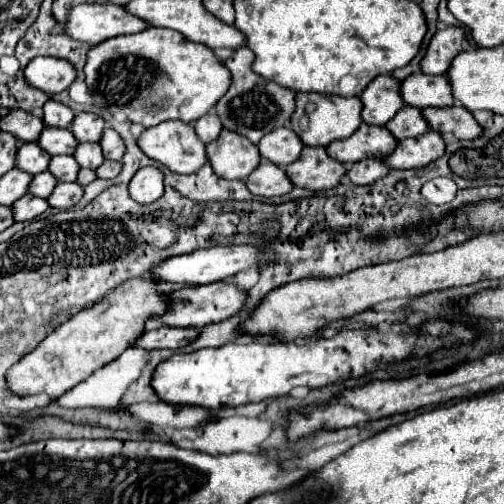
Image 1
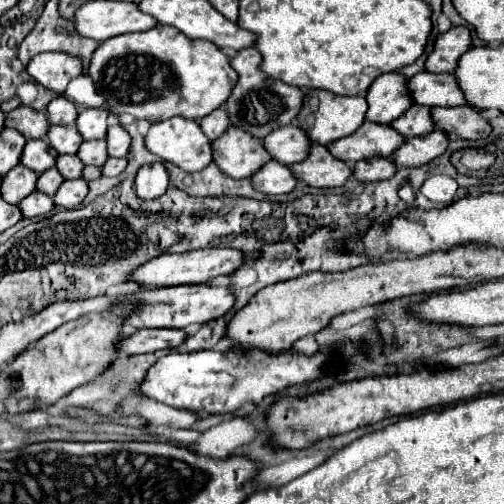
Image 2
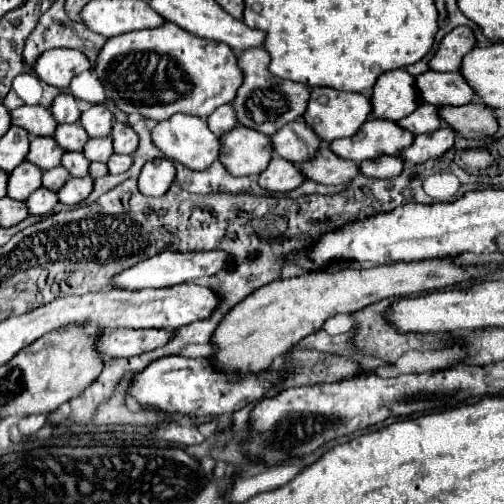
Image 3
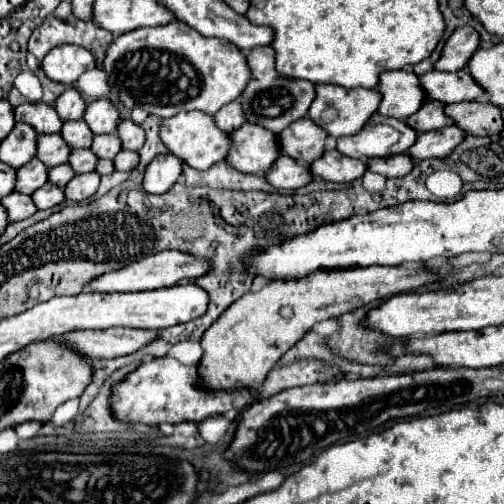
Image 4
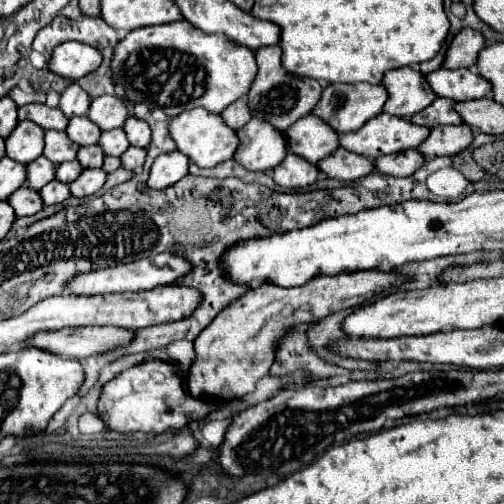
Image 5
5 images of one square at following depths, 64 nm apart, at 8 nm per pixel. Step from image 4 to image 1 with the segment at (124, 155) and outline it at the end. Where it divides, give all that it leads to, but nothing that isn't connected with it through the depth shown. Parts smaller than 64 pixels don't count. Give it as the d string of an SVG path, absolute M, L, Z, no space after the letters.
M106 160L96 170L96 174L98 174L98 178L116 178L120 174L120 170L122 170L122 162L118 162L118 160Z

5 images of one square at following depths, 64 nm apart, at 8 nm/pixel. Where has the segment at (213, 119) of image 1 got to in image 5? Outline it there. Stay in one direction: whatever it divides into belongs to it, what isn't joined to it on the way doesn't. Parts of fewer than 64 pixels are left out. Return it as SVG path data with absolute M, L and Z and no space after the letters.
M244 98L236 100L234 104L230 104L224 112L222 112L222 118L224 122L230 126L230 128L236 128L240 130L244 124L248 124L248 120L252 118L250 112L248 112L248 102Z

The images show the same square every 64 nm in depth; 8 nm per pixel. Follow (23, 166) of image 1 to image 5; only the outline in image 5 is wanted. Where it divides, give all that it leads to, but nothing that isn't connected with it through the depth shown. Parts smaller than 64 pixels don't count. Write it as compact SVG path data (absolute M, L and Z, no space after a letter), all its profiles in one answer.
M46 132L46 146L44 146L44 156L52 160L54 164L62 164L66 160L74 160L76 152L80 150L80 144L72 144L68 140L66 132Z

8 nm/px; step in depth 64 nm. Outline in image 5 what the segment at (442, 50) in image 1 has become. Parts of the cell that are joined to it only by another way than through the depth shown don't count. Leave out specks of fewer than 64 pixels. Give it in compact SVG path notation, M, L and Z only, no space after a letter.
M460 30L448 52L446 52L446 60L444 60L444 66L450 68L450 70L456 70L456 68L470 68L476 64L478 60L478 54L482 52L482 48L486 46L486 40L482 36L482 32L476 32L476 30Z

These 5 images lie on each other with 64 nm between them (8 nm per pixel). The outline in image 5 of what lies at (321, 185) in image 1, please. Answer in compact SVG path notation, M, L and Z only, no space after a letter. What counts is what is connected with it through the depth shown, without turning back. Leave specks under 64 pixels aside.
M338 148L336 152L320 160L318 168L330 178L348 180L348 182L364 178L376 170L374 160L368 160L366 156L356 156L354 152L348 152L346 148Z

